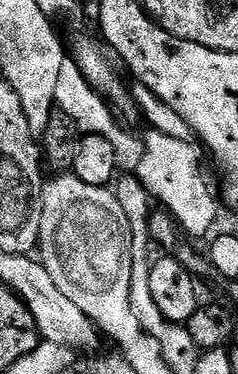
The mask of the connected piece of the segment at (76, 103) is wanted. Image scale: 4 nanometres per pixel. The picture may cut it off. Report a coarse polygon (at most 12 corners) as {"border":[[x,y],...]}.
{"border":[[64,59],[55,103],[82,135],[101,135],[123,174],[136,173],[146,141]]}

